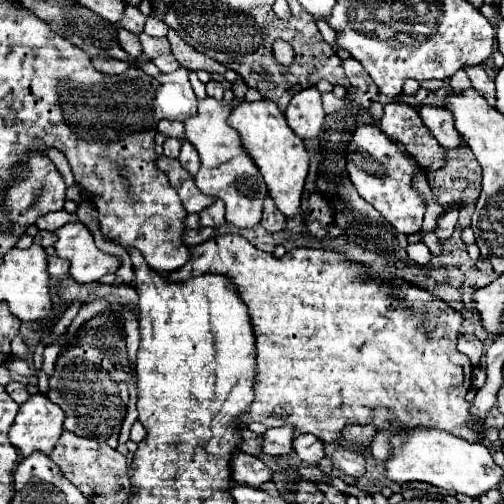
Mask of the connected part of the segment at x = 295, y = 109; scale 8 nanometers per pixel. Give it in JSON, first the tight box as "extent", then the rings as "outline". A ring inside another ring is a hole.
{"extent":[285,87,323,139],"outline":[[[307,87],[293,95],[285,119],[289,127],[301,139],[313,139],[323,131],[323,107],[321,107],[321,93],[315,87]]]}

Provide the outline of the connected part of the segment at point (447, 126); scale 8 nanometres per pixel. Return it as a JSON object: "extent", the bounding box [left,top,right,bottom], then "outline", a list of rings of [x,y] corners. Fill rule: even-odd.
{"extent":[417,105,459,147],"outline":[[[419,105],[417,111],[419,111],[425,127],[441,143],[441,147],[457,147],[459,145],[459,133],[453,127],[453,115],[449,115],[449,111],[445,111],[445,107]]]}

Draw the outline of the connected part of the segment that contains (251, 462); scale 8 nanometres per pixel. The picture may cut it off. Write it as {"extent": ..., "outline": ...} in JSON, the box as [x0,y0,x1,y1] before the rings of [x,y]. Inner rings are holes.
{"extent":[231,453,273,487],"outline":[[[247,453],[233,455],[231,467],[233,467],[233,479],[241,485],[261,487],[263,483],[273,479],[273,471],[259,457],[253,457]]]}

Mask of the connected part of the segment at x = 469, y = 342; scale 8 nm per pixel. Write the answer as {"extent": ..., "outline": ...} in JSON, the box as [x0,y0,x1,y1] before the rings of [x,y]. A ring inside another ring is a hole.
{"extent":[457,335,483,365],"outline":[[[461,335],[459,343],[457,343],[457,349],[461,353],[465,353],[471,359],[473,365],[479,365],[479,361],[483,357],[483,343],[475,335]]]}

